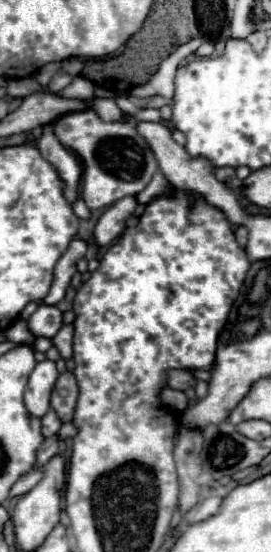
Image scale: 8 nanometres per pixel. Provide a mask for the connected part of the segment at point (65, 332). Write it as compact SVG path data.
M64 325L64 327L52 337L52 343L54 343L54 347L58 349L58 353L60 353L62 359L72 357L72 333L74 333L74 327L72 327L72 325Z

